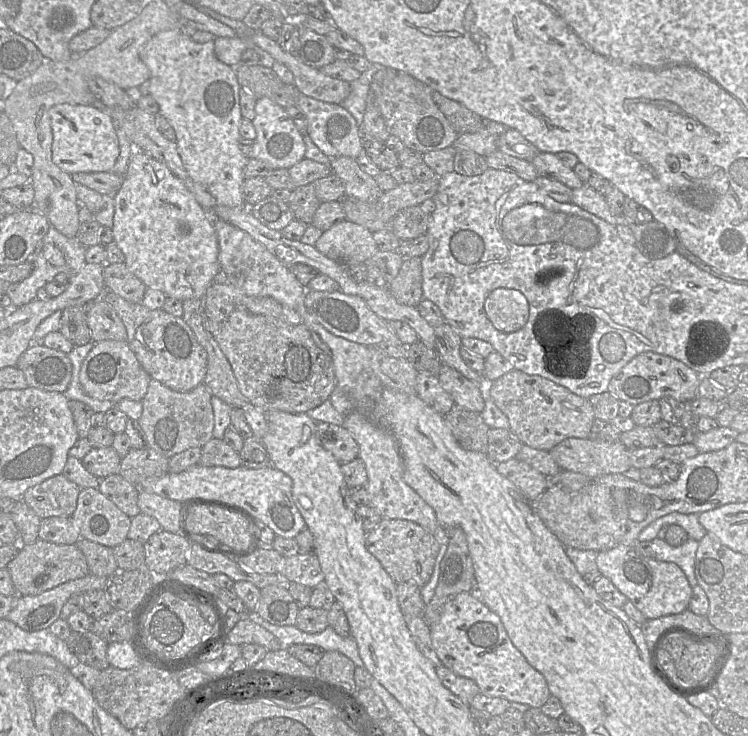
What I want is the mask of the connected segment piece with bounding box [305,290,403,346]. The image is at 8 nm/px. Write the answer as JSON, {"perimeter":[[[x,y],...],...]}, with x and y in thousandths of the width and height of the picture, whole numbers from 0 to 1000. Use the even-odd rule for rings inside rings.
{"perimeter":[[[409,395],[408,416],[412,424],[444,454],[489,470],[504,470],[508,466],[539,469],[521,447],[516,435],[504,429],[480,402],[445,397]]]}

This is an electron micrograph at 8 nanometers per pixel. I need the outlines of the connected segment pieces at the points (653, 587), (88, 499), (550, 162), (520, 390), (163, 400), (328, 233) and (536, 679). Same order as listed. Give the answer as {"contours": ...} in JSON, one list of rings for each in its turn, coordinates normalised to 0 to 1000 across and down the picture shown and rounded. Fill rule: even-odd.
{"contours":[[[[850,739],[828,740],[802,749],[797,765],[799,776],[813,785],[865,841],[906,834],[920,827],[925,798],[905,766],[862,757],[850,749]]],[[[110,663],[103,679],[103,689],[95,700],[108,731],[152,745],[168,731],[175,704],[166,698],[150,681],[140,675],[130,663]]],[[[722,207],[710,217],[721,239],[730,239],[751,247],[763,257],[777,255],[779,249],[769,232],[755,224],[743,209]]],[[[687,500],[667,515],[652,520],[648,534],[676,564],[680,584],[699,605],[735,613],[759,595],[789,592],[795,565],[787,543],[727,512],[706,510]]],[[[202,515],[190,543],[191,560],[184,569],[195,592],[195,606],[226,624],[249,610],[271,607],[285,595],[283,538],[285,535],[273,519],[254,531],[238,533],[211,516]]],[[[463,298],[433,314],[420,336],[463,363],[489,357],[507,340],[497,315]]],[[[635,785],[635,802],[632,802],[630,804],[616,804],[616,806],[611,807],[606,814],[603,814],[594,823],[586,845],[583,848],[578,848],[575,851],[575,864],[576,864],[578,876],[582,882],[582,886],[583,886],[586,894],[591,899],[591,902],[594,905],[596,905],[598,908],[600,908],[602,910],[604,910],[611,917],[631,923],[639,931],[642,940],[650,946],[675,948],[680,954],[691,954],[691,955],[705,957],[706,959],[713,961],[713,962],[725,961],[730,955],[733,948],[737,946],[731,925],[730,925],[729,920],[726,918],[726,916],[723,916],[719,910],[717,910],[714,906],[711,906],[707,902],[707,899],[701,893],[701,890],[684,874],[667,837],[663,833],[660,833],[659,830],[656,830],[646,819],[646,817],[636,808],[636,785]]]]}

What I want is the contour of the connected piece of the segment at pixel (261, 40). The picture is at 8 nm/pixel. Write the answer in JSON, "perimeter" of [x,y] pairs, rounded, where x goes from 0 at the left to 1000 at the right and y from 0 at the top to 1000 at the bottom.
{"perimeter":[[[338,43],[336,54],[392,99],[393,114],[404,128],[445,141],[456,141],[467,129],[465,111],[439,103],[429,95],[409,88],[398,75],[380,69],[368,54],[350,43]]]}

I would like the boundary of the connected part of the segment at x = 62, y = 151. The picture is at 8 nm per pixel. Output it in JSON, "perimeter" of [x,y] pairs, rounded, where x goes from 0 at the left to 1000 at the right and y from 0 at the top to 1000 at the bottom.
{"perimeter":[[[76,141],[66,149],[71,179],[70,217],[94,238],[104,234],[147,234],[159,212],[160,197],[146,155],[126,143]]]}

